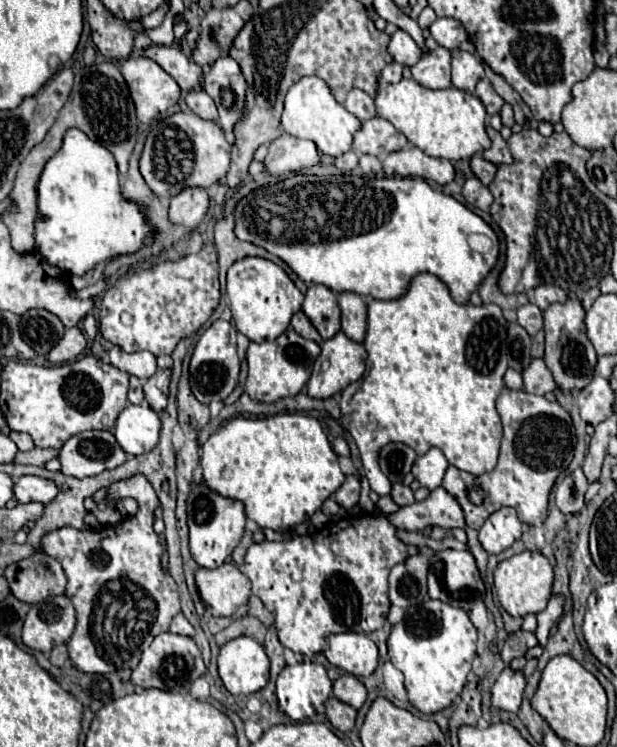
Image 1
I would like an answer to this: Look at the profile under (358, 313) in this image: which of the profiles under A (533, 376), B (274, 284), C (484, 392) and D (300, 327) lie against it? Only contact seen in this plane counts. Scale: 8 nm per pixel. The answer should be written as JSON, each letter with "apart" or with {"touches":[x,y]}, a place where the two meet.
{"A":"apart","B":"apart","C":{"touches":[367,316]},"D":"apart"}

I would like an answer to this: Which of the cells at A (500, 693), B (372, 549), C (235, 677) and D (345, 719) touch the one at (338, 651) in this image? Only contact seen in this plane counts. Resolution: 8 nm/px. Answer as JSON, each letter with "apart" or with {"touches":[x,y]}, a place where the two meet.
{"A":"apart","B":{"touches":[349,631]},"C":"apart","D":"apart"}

